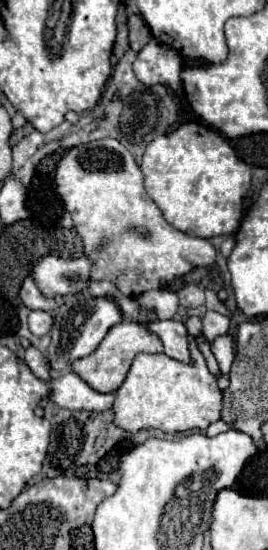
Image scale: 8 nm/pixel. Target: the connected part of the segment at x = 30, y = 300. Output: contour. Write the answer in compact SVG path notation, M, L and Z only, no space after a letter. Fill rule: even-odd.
M27 277L27 279L23 281L23 287L21 287L21 291L19 291L19 297L21 297L21 301L23 301L29 309L51 311L51 309L55 307L55 299L53 299L53 297L45 297L45 295L39 291L37 283L33 281L33 277Z

